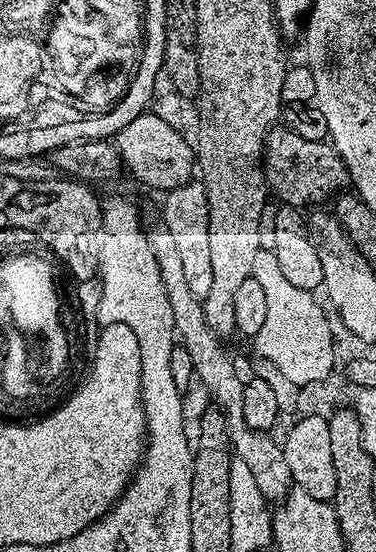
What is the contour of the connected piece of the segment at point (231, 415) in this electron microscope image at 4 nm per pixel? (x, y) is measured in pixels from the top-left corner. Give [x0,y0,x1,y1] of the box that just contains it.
[144,216,292,504]

